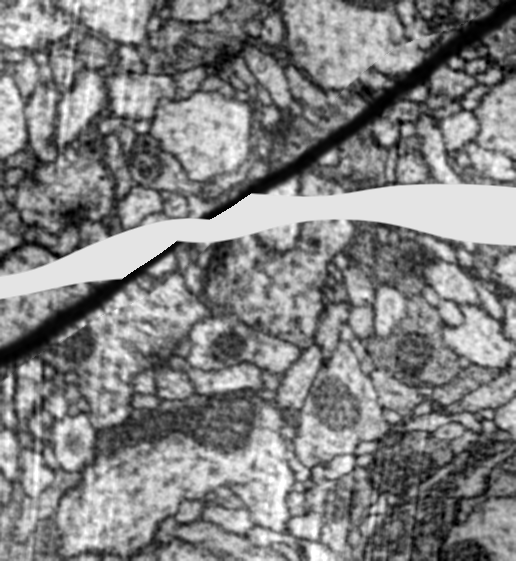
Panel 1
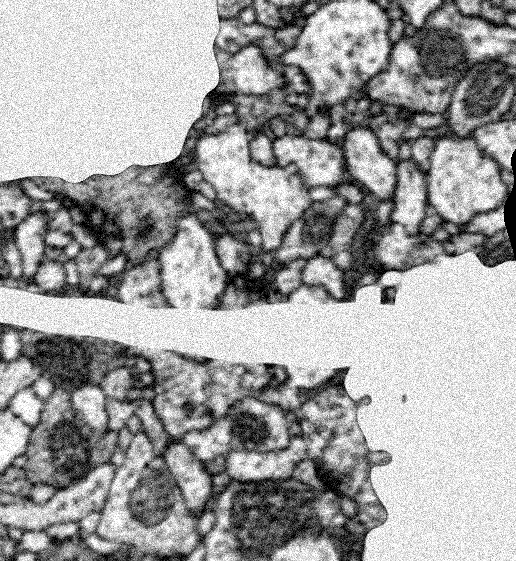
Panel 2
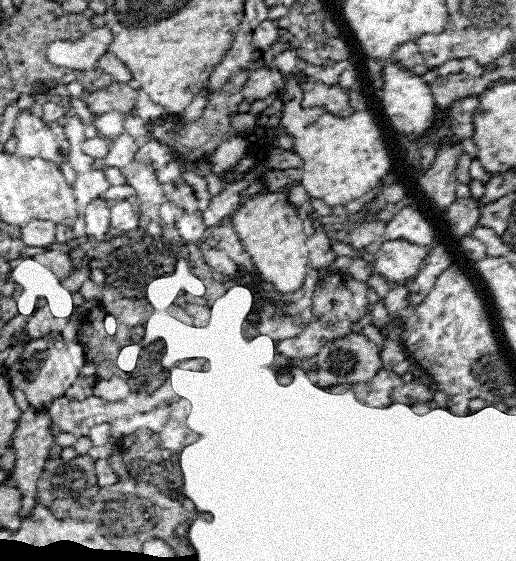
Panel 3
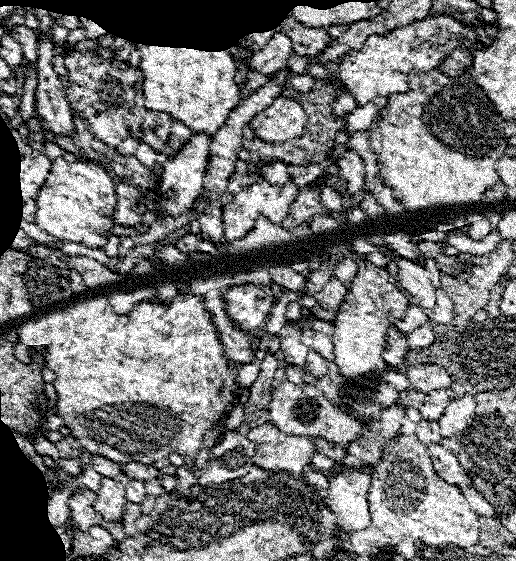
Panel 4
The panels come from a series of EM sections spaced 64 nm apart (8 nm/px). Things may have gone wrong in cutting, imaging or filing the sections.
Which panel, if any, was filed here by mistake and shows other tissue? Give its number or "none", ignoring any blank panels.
none

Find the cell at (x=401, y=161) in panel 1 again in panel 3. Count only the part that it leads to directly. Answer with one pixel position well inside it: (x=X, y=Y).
(x=122, y=218)

